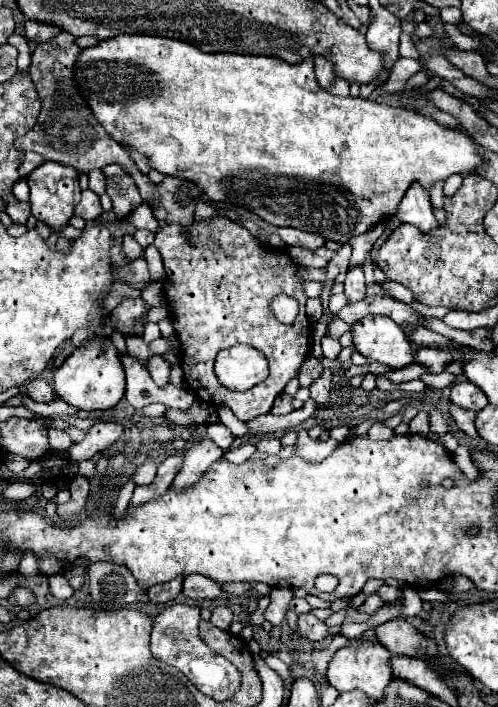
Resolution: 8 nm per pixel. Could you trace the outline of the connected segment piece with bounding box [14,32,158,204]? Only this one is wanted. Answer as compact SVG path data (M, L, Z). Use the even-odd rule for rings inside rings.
M60 32L52 40L36 46L32 54L32 64L30 64L30 78L34 80L34 86L40 94L42 112L40 112L38 124L26 136L18 138L14 144L18 150L38 152L46 160L72 166L78 172L104 168L108 164L120 164L134 178L144 202L152 204L158 198L156 184L150 182L150 178L136 168L130 154L118 142L106 136L106 130L94 120L94 114L90 112L90 108L86 108L86 102L74 84L72 68L74 68L76 56L80 54L80 48L74 44L74 40L76 38L70 36L68 32Z

